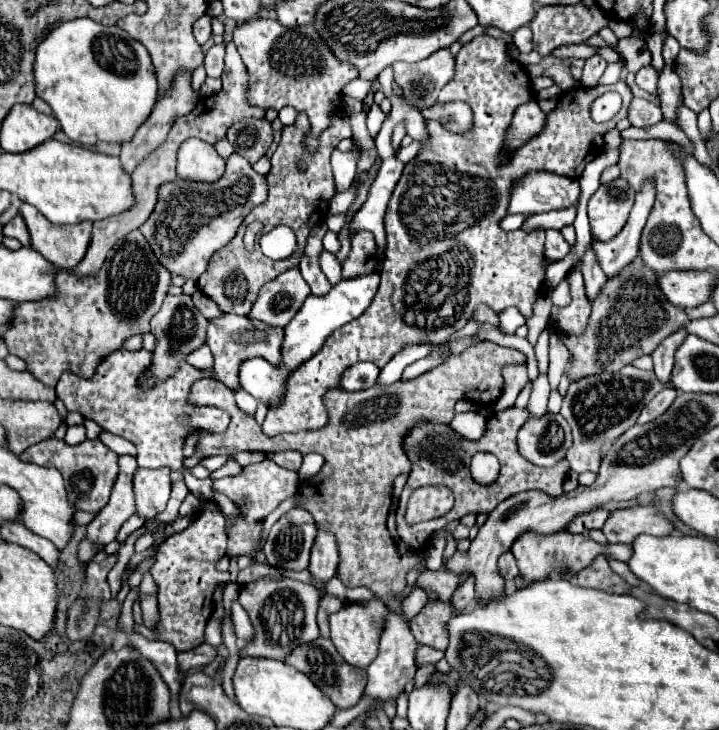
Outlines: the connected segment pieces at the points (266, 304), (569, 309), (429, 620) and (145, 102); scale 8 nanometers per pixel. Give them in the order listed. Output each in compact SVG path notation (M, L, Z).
M294 266L278 276L274 282L264 284L250 312L250 318L262 320L274 328L284 328L300 310L308 294L310 286L302 278L299 267Z
M580 270L572 272L568 276L570 280L570 294L572 294L572 302L566 308L552 308L552 318L554 318L554 328L558 332L572 332L572 334L580 334L586 328L588 316L590 316L590 300L586 296L584 290L584 280Z
M452 600L428 602L424 610L410 622L410 630L420 644L444 651L449 642L448 620L456 614L458 610L452 606Z
M88 18L64 22L40 42L36 50L34 74L36 94L52 108L52 114L60 122L64 134L82 146L94 146L96 142L122 144L132 140L136 130L148 120L158 98L156 72L144 44L118 26L102 26Z

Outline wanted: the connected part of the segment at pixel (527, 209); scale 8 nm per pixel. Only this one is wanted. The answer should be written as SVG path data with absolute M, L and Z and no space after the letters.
M532 172L514 184L508 214L540 214L540 212L570 208L578 202L578 196L580 196L578 180L552 176L550 172Z

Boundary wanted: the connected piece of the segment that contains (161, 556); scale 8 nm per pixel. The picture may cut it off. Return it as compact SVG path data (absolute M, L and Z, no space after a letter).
M204 510L184 532L160 544L156 562L150 568L158 586L160 620L154 626L156 640L174 644L178 652L188 652L204 644L206 622L214 608L214 588L220 582L228 582L228 574L216 570L216 560L226 554L226 540L224 516L216 510Z

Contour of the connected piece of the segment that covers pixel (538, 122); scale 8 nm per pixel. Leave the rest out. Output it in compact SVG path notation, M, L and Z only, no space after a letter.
M532 98L528 104L522 104L512 118L512 124L506 132L506 140L504 140L504 152L512 154L514 150L518 150L520 146L524 146L530 138L538 136L546 126L546 114L540 110L540 106L536 104L536 100Z

